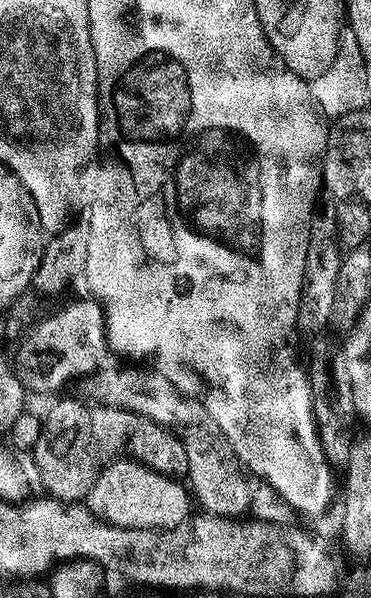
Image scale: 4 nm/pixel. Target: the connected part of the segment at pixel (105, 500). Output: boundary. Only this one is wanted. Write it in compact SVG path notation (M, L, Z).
M123 457L105 467L98 481L94 481L86 503L106 523L151 531L166 531L169 527L177 527L189 518L193 510L191 507L194 507L189 488L179 478L163 475L152 467L145 467L143 463Z

